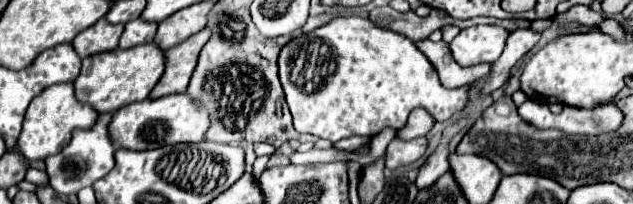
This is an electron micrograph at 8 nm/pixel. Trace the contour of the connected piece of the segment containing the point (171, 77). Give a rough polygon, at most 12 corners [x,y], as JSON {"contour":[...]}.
{"contour":[[212,32],[198,34],[166,52],[166,70],[150,98],[186,92],[202,46]]}

